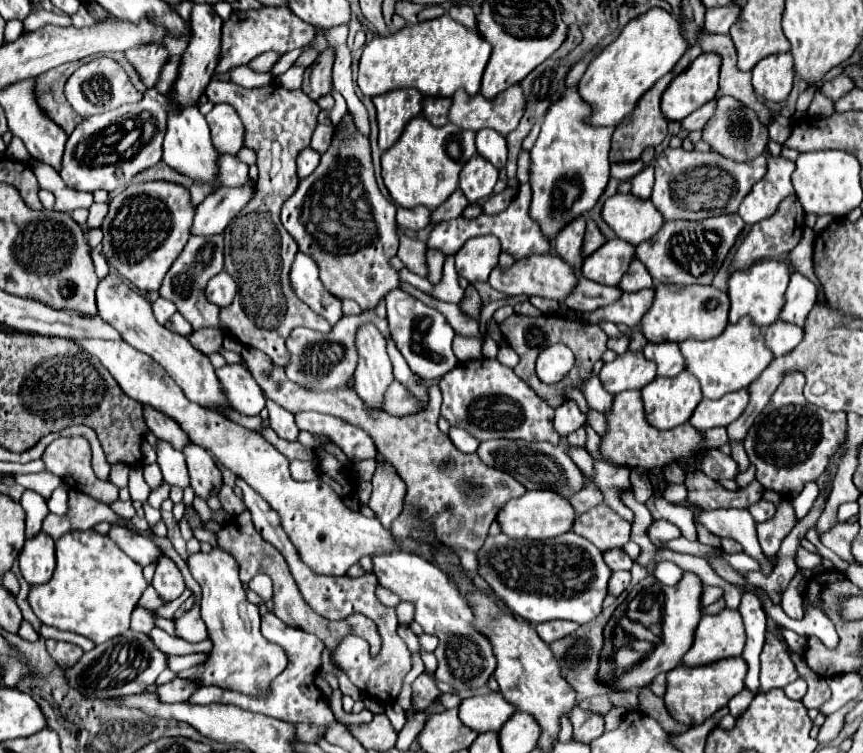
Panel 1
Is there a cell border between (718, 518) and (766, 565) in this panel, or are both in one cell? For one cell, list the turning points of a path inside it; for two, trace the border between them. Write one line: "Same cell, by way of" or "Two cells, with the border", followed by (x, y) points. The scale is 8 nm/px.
Same cell, by way of (762, 560)

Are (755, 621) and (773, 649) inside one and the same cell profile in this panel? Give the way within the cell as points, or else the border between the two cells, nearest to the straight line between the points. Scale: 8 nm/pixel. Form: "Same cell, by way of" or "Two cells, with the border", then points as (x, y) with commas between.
Two cells, with the border (758, 694), (759, 685), (761, 685), (761, 683), (759, 683), (759, 673), (761, 672), (760, 656), (765, 642), (766, 631)

